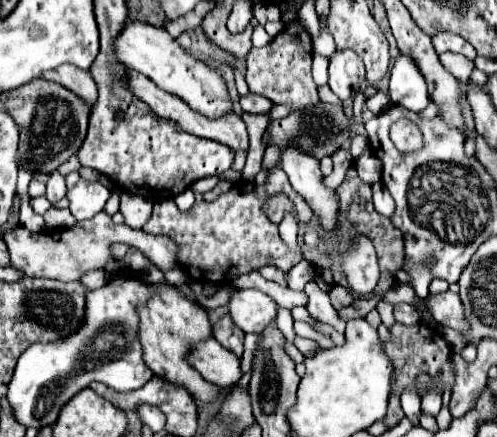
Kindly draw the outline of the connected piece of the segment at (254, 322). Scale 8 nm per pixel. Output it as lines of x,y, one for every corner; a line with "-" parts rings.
238,289
228,303
228,313
244,333
260,333
276,319
278,305
258,289

